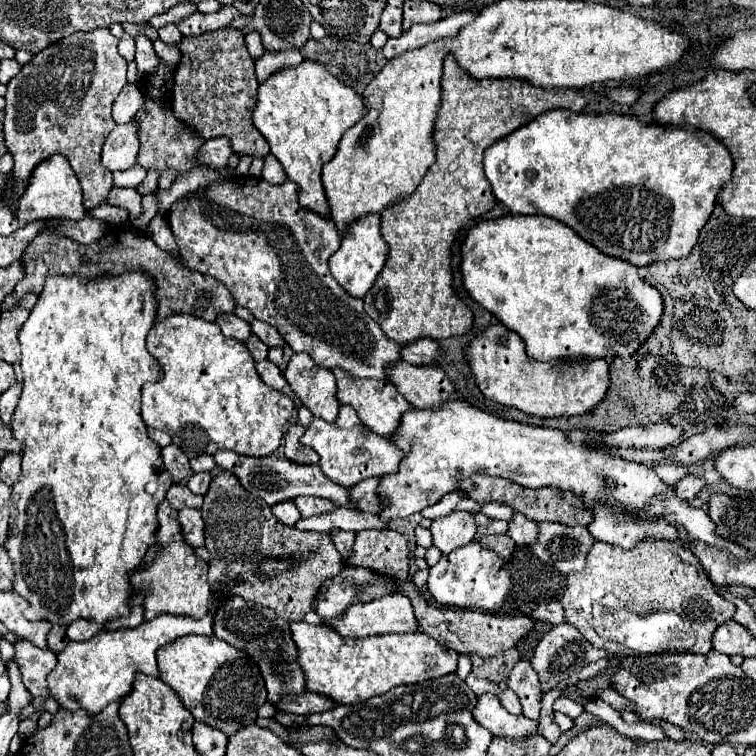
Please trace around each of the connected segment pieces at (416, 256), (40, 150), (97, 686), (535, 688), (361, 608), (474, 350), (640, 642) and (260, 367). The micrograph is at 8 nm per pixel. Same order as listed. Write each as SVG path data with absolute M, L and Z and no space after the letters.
M452 56L444 60L442 104L434 124L436 162L428 168L412 196L382 212L382 236L390 254L374 286L364 296L366 314L384 328L388 338L408 344L426 336L440 340L466 334L472 328L472 312L454 294L452 286L452 246L456 234L470 220L496 206L490 182L482 170L484 150L542 112L554 108L582 112L584 106L586 98L572 88L544 90L508 78L474 80L456 66Z
M98 28L94 32L76 32L34 54L34 60L8 82L4 134L6 148L14 158L14 200L28 186L36 164L62 154L78 176L84 208L106 202L114 182L112 172L100 164L100 152L106 136L116 126L112 104L126 86L126 66L128 62L118 54L118 38L108 28Z
M224 580L220 588L212 590L210 596L210 612L196 620L190 616L174 616L174 614L158 614L156 618L142 622L136 628L122 628L122 630L102 630L90 640L84 642L68 642L64 652L58 654L58 664L56 668L48 674L48 690L50 696L60 702L62 708L66 710L78 710L86 708L88 712L100 712L104 706L110 702L122 700L132 692L134 676L138 672L146 676L160 678L158 674L158 664L156 664L156 652L168 644L174 642L176 638L188 636L188 634L212 634L212 624L214 624L214 614L216 608L224 600L230 598L230 580Z
M520 660L514 666L514 670L512 670L510 678L508 678L508 688L512 692L516 692L516 696L520 698L522 708L524 708L524 716L538 720L540 718L542 694L540 694L538 676L536 676L536 672L530 666L528 660Z
M388 594L370 602L356 602L350 608L346 608L342 618L322 620L322 624L332 628L334 632L340 632L340 636L344 638L356 638L356 640L376 636L376 634L388 634L388 632L418 632L412 604L402 594Z
M502 322L488 326L482 334L470 340L470 344L464 346L464 354L476 378L476 386L488 400L540 418L584 414L604 398L610 384L606 360L592 360L592 364L576 360L532 360L524 352L520 336L508 330Z
M640 540L632 550L622 550L620 546L610 546L606 542L594 542L590 552L588 552L588 560L586 560L586 566L582 572L576 572L576 574L570 574L566 578L566 590L560 598L560 604L564 608L564 616L566 616L566 622L576 626L596 648L604 648L608 650L610 654L620 654L620 656L638 656L638 654L662 654L662 652L692 652L692 654L706 654L712 650L712 634L714 630L730 620L734 616L734 604L724 600L712 582L708 582L708 576L706 572L700 568L696 556L692 556L692 552L686 552L684 548L680 548L678 542L670 542L670 540Z
M262 360L262 362L256 362L256 372L258 376L264 380L264 384L268 384L270 388L274 390L282 390L286 386L286 380L282 376L282 372L278 370L278 366L270 360Z

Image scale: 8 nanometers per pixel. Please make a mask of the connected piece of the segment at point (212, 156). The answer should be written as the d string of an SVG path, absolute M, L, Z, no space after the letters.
M212 138L212 140L206 140L206 144L200 148L196 156L200 156L200 164L204 164L204 168L224 170L232 154L234 150L230 148L230 142L226 138Z

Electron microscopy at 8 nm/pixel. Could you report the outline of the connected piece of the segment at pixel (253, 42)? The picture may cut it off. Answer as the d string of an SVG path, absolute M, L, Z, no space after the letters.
M258 32L246 34L246 48L248 48L248 52L250 52L250 56L252 56L254 62L264 54L264 46L260 42L260 34Z

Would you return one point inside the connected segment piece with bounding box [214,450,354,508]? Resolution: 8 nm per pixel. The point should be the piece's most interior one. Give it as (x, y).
(273, 479)

